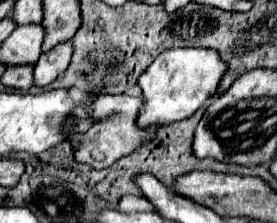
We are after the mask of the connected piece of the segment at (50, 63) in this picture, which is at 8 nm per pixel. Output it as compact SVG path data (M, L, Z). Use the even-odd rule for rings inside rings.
M70 41L56 45L50 49L50 53L42 53L38 63L34 65L34 85L36 87L46 87L50 85L60 73L66 71L66 65L70 63Z

